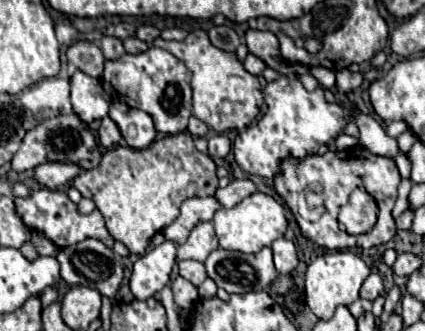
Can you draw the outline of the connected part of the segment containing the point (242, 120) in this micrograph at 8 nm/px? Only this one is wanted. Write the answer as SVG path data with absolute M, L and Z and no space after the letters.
M196 29L184 41L162 41L160 47L176 55L192 71L192 95L194 95L192 113L198 119L204 119L204 123L208 123L208 127L212 127L214 131L218 133L228 129L240 131L248 127L248 123L260 113L262 87L258 77L250 75L234 53L216 49L208 41L206 31Z

